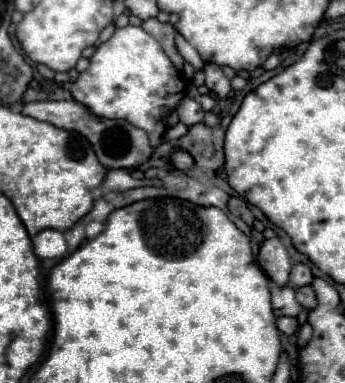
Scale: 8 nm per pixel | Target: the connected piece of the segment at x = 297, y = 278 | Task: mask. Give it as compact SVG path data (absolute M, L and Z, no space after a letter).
M294 264L294 266L292 266L292 272L290 272L290 284L292 284L294 288L308 286L312 280L314 280L314 274L312 274L310 266L306 266L306 264Z

